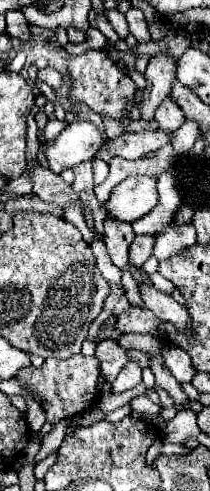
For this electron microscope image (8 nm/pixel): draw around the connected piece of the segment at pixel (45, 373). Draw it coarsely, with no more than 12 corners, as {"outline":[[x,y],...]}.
{"outline":[[95,356],[17,372],[51,426],[97,402]]}

